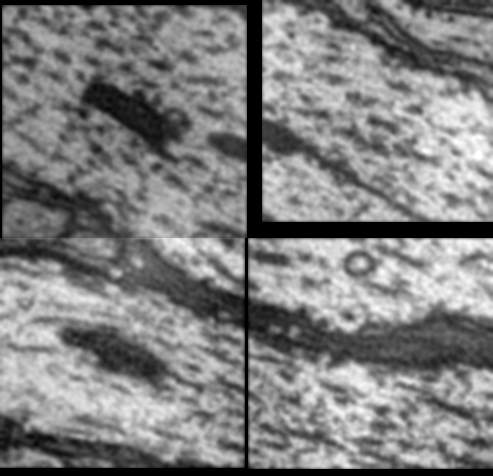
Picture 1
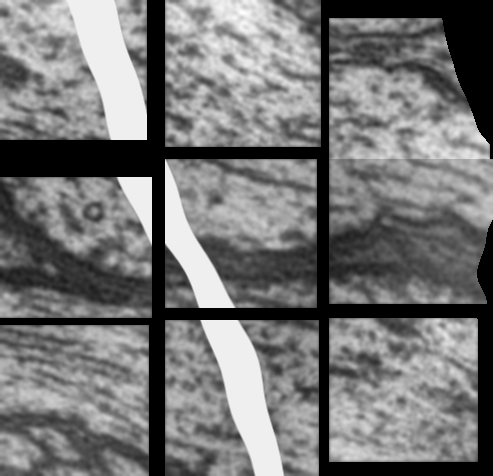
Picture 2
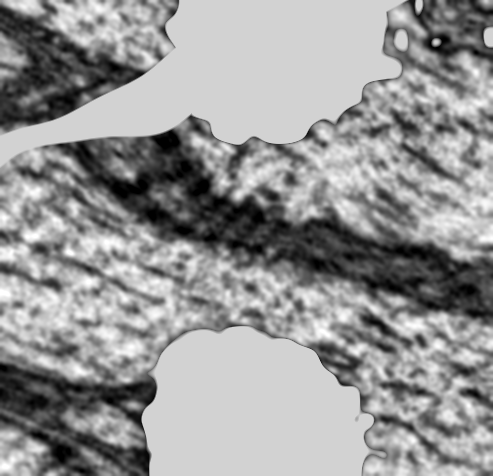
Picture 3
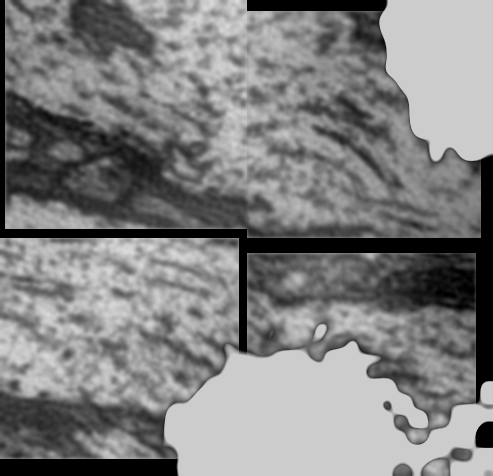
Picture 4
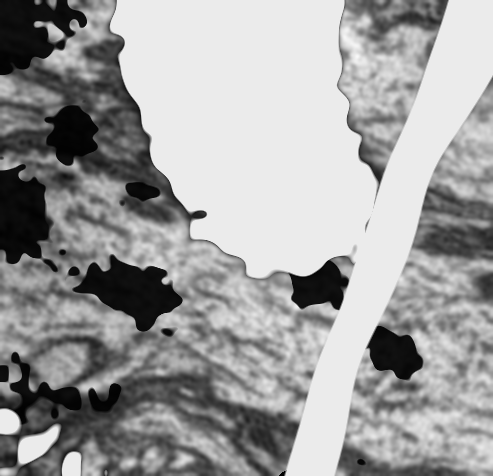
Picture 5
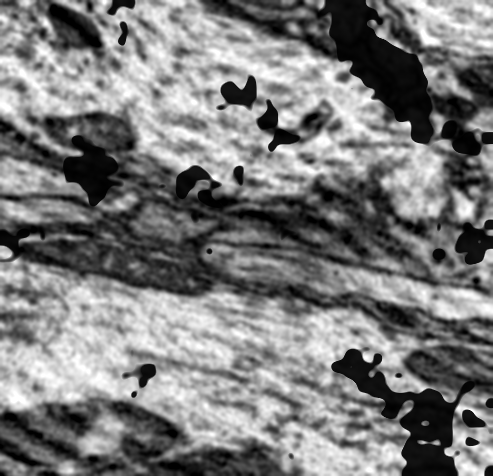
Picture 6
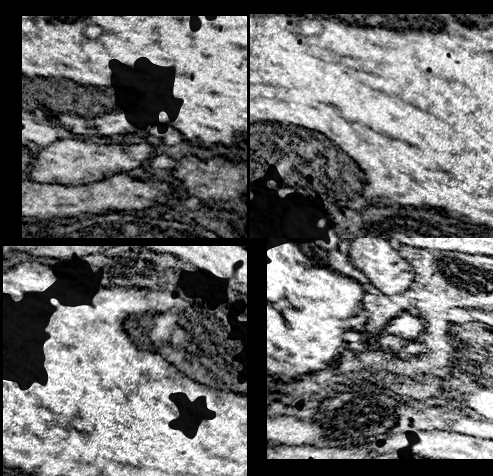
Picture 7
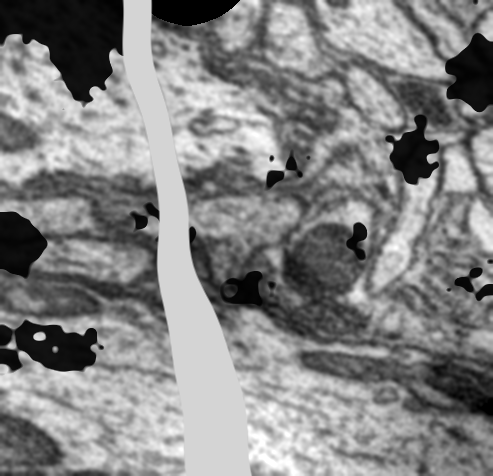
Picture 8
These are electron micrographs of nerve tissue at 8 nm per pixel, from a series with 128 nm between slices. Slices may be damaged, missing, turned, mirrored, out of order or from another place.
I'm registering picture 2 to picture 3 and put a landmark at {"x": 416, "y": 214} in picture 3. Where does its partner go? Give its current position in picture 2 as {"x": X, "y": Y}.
{"x": 343, "y": 174}

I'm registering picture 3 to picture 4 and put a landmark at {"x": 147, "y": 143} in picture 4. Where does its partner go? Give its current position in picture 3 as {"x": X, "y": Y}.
{"x": 191, "y": 127}

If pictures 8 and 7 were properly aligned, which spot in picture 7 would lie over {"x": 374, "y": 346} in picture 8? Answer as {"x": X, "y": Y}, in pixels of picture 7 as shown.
{"x": 152, "y": 295}

